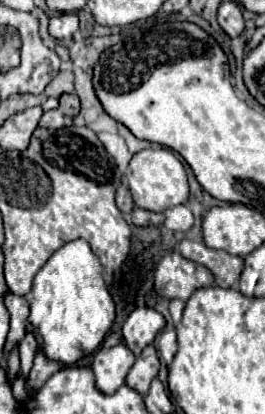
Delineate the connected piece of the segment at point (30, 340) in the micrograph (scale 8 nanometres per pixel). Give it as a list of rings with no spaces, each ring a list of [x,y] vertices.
[[[26,333],[24,341],[20,343],[18,347],[18,355],[20,355],[20,369],[24,373],[24,377],[28,377],[32,365],[34,365],[34,355],[36,355],[36,347],[38,347],[38,341],[32,333]]]

